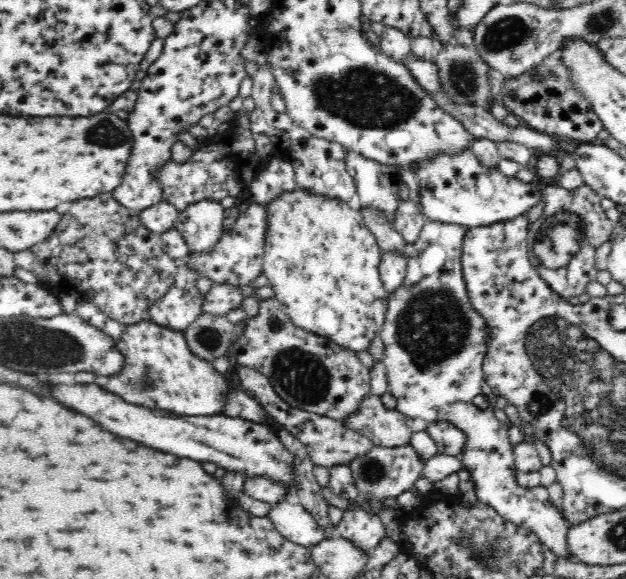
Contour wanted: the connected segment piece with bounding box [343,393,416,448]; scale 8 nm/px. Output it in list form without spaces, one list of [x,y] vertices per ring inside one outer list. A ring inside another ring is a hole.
[[[368,393],[360,406],[343,420],[352,430],[366,435],[375,446],[401,447],[410,444],[416,426],[414,419],[402,414],[397,408],[388,410],[381,397]]]

